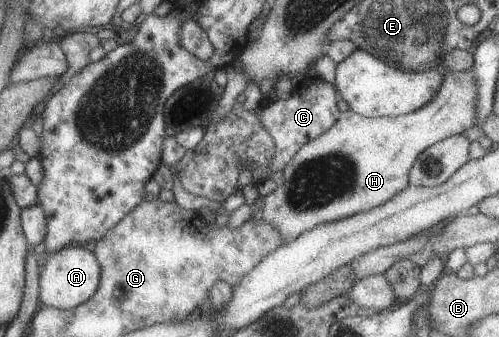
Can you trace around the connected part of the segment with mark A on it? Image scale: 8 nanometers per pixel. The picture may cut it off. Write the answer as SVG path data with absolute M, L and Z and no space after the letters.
M84 245L71 246L54 253L41 271L42 306L71 309L85 303L94 296L101 280L101 267L94 253L87 251Z

